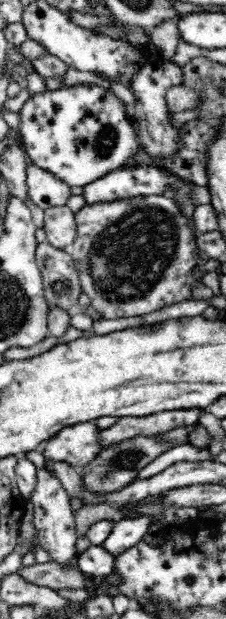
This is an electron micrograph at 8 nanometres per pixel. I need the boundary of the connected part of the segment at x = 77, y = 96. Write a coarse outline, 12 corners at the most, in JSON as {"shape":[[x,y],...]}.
{"shape":[[82,83],[24,102],[30,162],[71,188],[140,165],[126,104]]}

